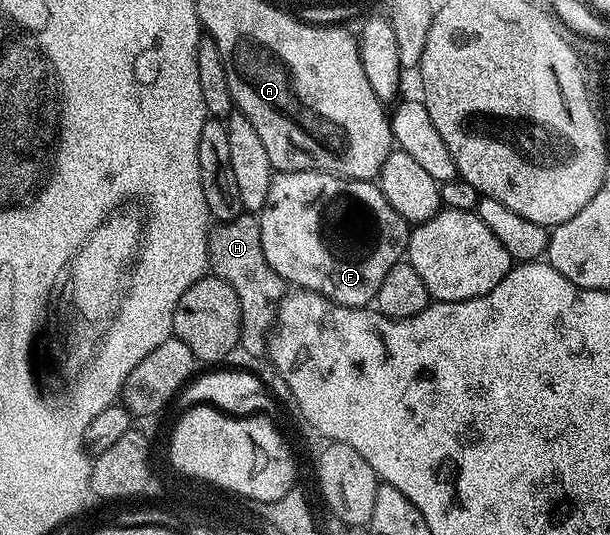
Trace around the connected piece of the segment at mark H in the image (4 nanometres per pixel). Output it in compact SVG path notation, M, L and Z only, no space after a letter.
M243 211L236 219L215 224L211 228L208 239L208 259L210 260L209 272L215 277L224 279L224 283L228 283L228 287L232 287L232 291L236 291L236 299L240 299L241 352L251 353L254 357L258 357L262 353L263 356L267 352L268 338L278 315L278 304L286 296L288 285L280 275L276 275L276 271L272 271L268 259L264 259L264 247L260 243L260 227L257 216Z

